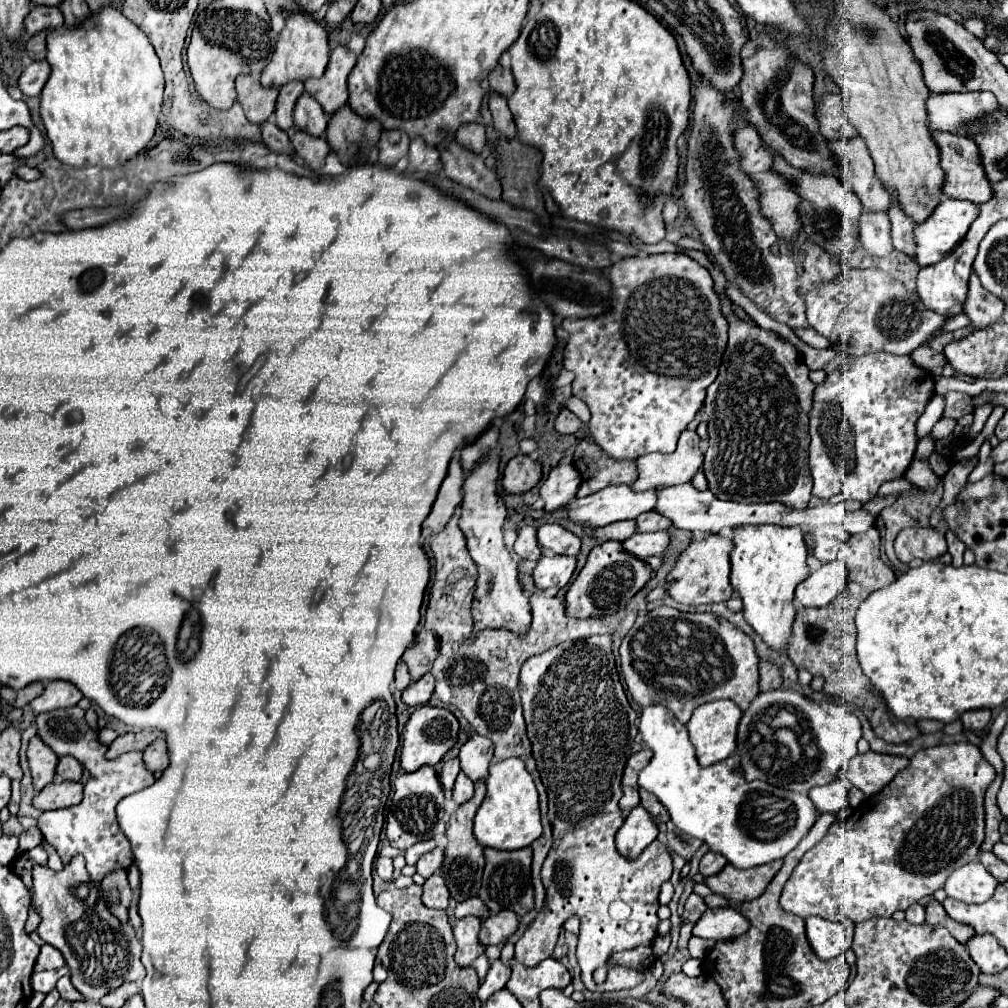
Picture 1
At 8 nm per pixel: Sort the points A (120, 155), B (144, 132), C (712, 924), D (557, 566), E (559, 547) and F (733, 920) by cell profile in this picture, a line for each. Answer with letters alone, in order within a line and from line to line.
A B
C F
D
E

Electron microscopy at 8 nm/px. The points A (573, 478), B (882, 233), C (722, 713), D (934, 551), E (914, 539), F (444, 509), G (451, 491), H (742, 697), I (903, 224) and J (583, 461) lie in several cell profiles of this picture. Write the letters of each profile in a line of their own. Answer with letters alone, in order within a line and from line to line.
A
B
C
D E
F G
H
I
J

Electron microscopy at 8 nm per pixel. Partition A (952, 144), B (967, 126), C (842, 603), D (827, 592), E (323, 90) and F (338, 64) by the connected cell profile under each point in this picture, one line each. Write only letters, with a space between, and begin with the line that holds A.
A
B
C
D
E F

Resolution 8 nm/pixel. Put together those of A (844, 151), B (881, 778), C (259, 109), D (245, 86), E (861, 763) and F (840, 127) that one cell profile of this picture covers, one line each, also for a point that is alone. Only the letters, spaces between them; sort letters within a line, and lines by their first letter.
A
B E
C D
F

